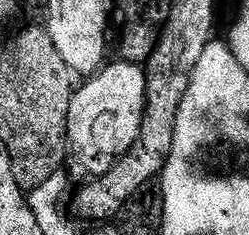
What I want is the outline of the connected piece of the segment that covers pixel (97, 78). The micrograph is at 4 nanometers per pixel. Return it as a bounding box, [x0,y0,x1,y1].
[66,59,146,177]

